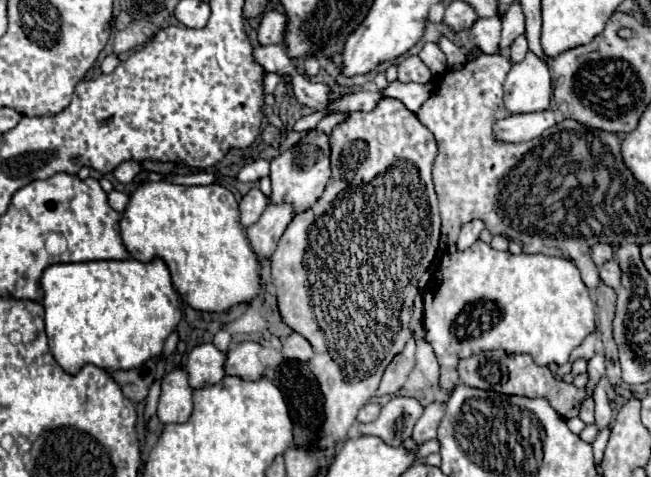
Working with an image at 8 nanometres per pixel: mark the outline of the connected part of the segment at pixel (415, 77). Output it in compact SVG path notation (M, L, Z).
M418 55L408 57L398 65L398 81L414 81L414 83L430 83L432 73L430 69L420 61Z

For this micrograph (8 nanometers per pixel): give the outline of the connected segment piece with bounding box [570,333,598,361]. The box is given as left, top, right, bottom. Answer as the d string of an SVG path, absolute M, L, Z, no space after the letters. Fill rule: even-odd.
M596 333L588 335L588 337L582 341L582 345L578 345L578 347L572 351L572 355L570 355L570 361L576 361L578 357L590 359L590 357L596 353L596 341L598 341L598 335L596 335Z

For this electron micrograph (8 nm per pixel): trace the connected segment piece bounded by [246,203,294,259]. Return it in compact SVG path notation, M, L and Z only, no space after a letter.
M268 203L262 217L246 229L248 241L254 253L258 255L258 259L270 257L274 253L276 243L282 237L286 225L292 221L292 217L294 217L294 209L290 203L280 203L280 205Z

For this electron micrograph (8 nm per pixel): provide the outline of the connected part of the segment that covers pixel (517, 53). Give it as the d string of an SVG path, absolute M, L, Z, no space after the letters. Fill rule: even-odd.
M520 35L520 37L516 37L516 41L510 45L510 59L512 59L512 61L522 61L526 53L528 53L528 43L526 43L526 37Z

